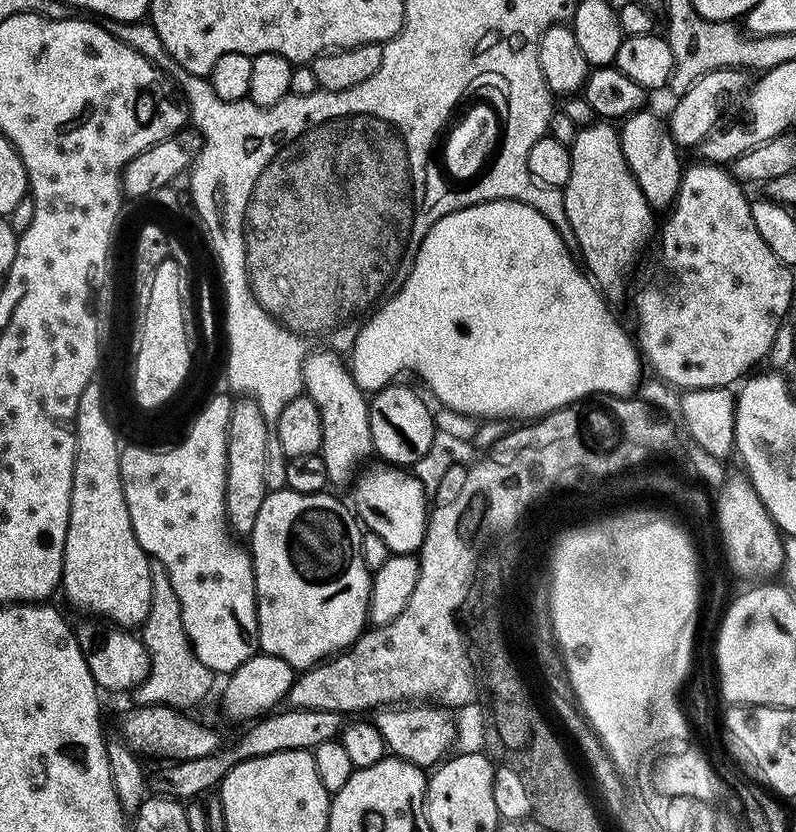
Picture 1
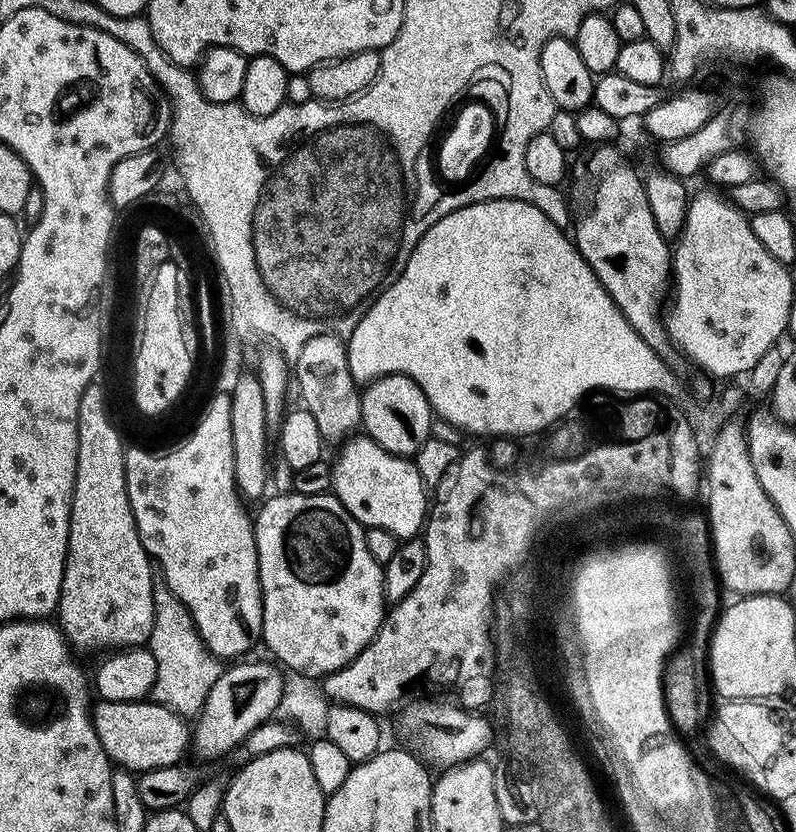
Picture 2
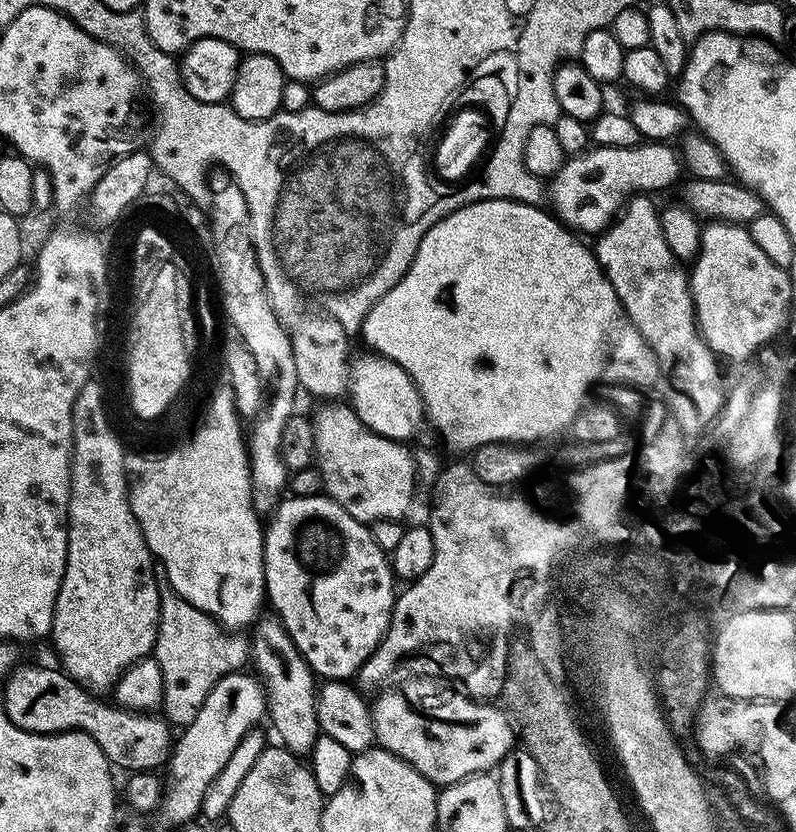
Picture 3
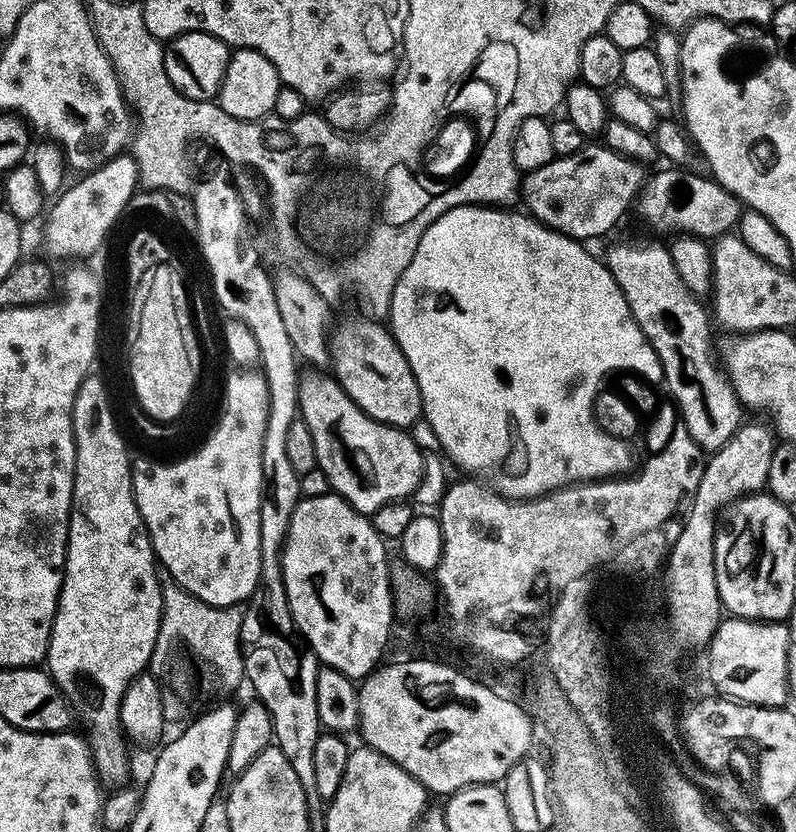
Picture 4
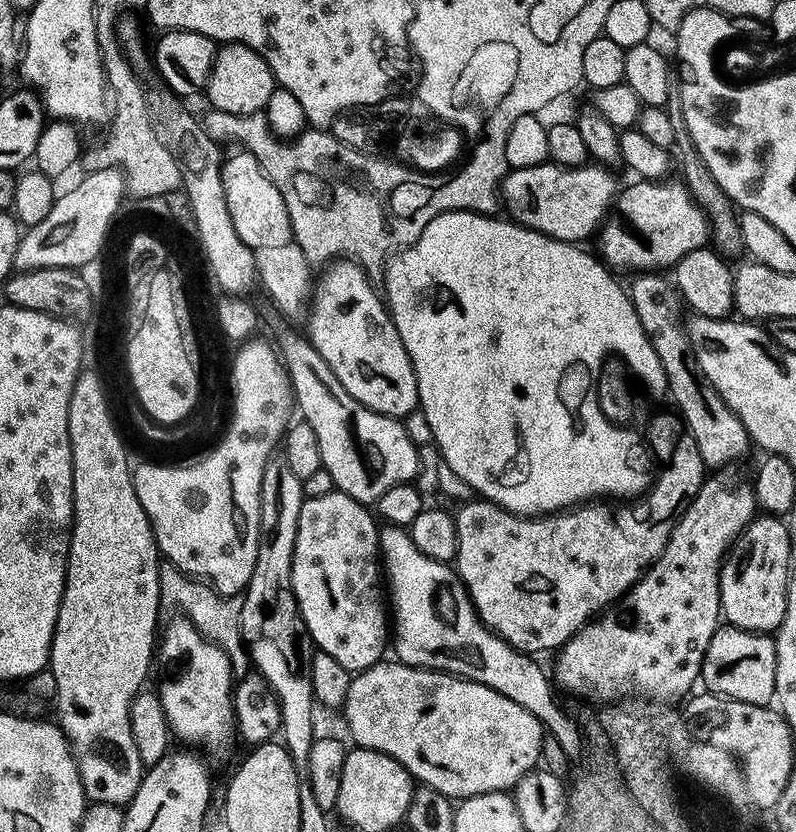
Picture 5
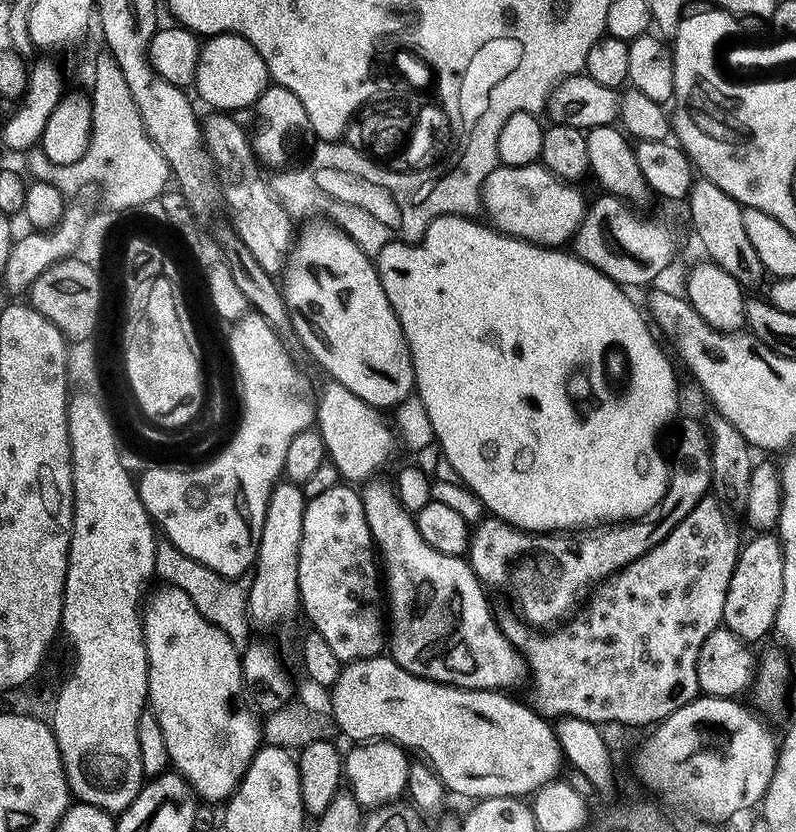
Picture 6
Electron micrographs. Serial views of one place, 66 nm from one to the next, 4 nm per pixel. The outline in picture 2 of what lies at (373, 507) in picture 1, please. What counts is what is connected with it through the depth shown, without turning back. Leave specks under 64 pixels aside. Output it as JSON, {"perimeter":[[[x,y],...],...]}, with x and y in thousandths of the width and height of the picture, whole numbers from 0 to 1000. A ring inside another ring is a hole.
{"perimeter":[[[450,522],[435,529],[422,553],[417,555],[417,584],[418,595],[423,596],[445,624],[459,635],[485,636],[495,642],[500,649],[521,648],[531,636],[538,619],[540,602],[535,599],[535,581],[516,549],[490,546],[480,540],[467,528]]]}

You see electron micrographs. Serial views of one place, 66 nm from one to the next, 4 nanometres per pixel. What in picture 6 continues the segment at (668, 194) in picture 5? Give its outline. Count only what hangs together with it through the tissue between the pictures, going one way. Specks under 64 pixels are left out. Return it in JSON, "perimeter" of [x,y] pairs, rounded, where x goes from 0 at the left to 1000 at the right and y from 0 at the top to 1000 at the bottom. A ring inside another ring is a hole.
{"perimeter":[[[754,233],[737,246],[734,264],[721,285],[722,306],[746,320],[746,325],[761,329],[773,341],[790,347],[827,335],[849,308],[848,276],[834,264],[803,260],[794,250],[798,249],[778,236]]]}

